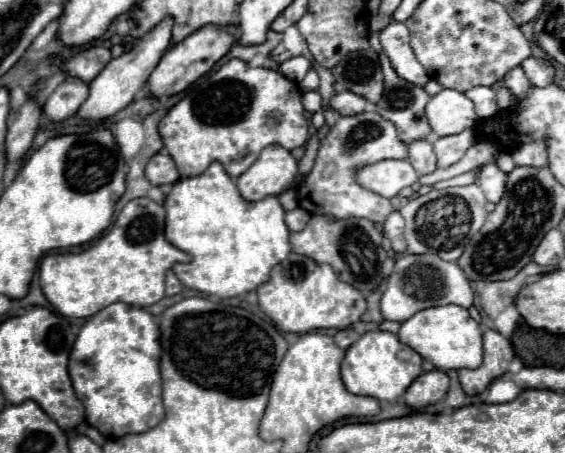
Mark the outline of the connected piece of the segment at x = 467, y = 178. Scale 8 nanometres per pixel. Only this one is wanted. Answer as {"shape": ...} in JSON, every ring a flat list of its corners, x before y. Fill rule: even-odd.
{"shape":[[474,168,474,170,470,170,470,172,464,172,464,174,460,174,460,176,454,176,454,178,446,180,446,182,442,182,442,186,468,186,468,184,474,184,478,170,480,170,480,168]]}

